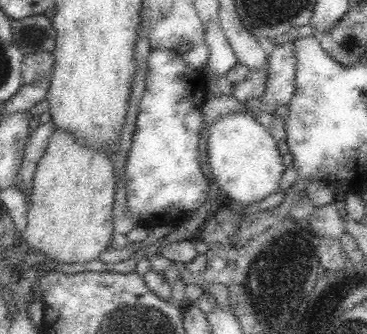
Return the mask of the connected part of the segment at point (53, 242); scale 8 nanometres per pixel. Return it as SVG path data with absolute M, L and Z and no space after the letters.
M56 128L55 134L50 140L48 149L44 154L42 160L38 164L34 179L32 190L30 192L30 201L28 206L27 224L24 232L21 233L21 239L26 240L30 249L35 252L45 254L48 258L63 264L88 264L92 260L98 260L101 252L104 252L108 247L112 246L113 235L113 211L115 202L115 192L117 188L118 179L115 177L114 165L112 157L108 156L108 153L94 149L94 147L86 147L86 143L78 141L78 138L72 137L72 135L65 131L60 131Z

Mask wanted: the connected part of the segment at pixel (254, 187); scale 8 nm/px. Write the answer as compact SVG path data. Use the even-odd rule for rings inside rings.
M234 112L234 114L226 114L224 118L220 118L210 130L207 151L208 163L212 172L211 178L232 202L250 207L263 202L272 192L278 192L288 161L280 154L278 144L267 127L248 115L248 112L244 112L244 114Z

